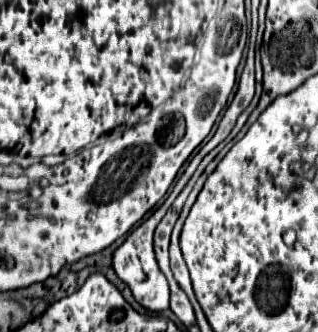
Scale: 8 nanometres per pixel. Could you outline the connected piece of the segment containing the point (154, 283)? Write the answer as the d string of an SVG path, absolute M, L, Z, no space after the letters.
M163 204L159 210L155 210L137 230L133 230L125 242L113 252L113 270L117 274L119 280L123 280L129 288L131 288L131 294L133 298L145 308L145 310L151 310L151 312L163 312L169 308L169 286L167 286L167 280L163 276L163 272L159 272L159 266L157 266L157 260L155 260L155 254L153 254L153 232L155 232L155 226L159 224L159 220L163 218L167 210L167 204Z

